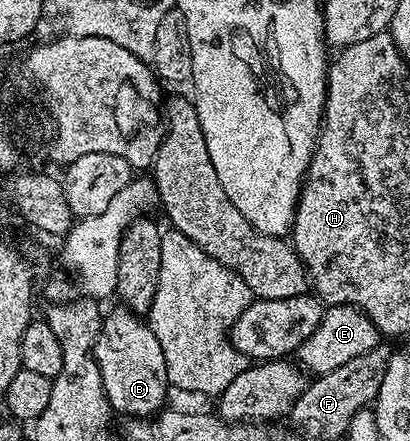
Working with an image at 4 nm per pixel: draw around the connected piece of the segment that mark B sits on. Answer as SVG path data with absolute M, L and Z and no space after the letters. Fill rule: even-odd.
M116 305L98 327L94 354L102 373L104 399L114 410L121 411L121 416L151 417L165 406L164 398L170 392L166 357L162 357L158 337L154 337L152 328L141 316L123 305Z

